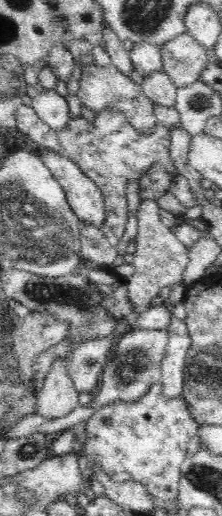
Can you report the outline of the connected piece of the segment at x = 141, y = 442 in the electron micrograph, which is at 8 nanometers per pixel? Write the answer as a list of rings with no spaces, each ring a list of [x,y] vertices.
[[[162,383],[153,385],[149,392],[144,395],[142,399],[135,401],[134,403],[125,403],[125,402],[114,402],[110,405],[104,406],[100,408],[85,424],[82,426],[85,429],[86,435],[86,445],[84,446],[84,455],[79,458],[79,468],[81,468],[81,474],[83,474],[83,478],[91,479],[92,477],[92,467],[101,467],[103,468],[103,473],[110,475],[116,482],[126,482],[127,480],[133,480],[139,483],[142,483],[144,486],[147,486],[149,493],[154,495],[155,497],[162,500],[170,500],[175,499],[179,495],[179,484],[181,472],[180,468],[187,457],[187,448],[189,447],[189,441],[191,438],[198,435],[198,430],[200,429],[200,425],[193,420],[193,417],[190,415],[190,410],[188,409],[188,405],[186,401],[182,397],[177,398],[167,398],[165,394],[163,394]]]

